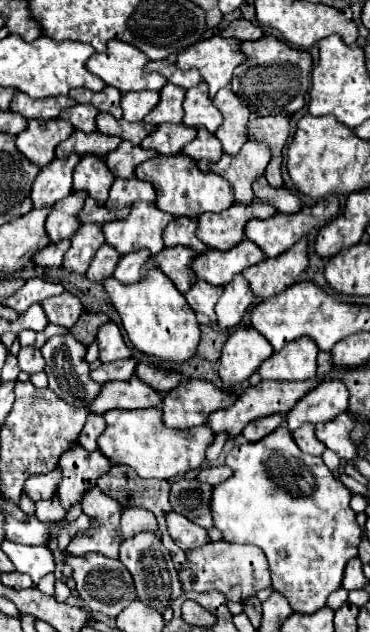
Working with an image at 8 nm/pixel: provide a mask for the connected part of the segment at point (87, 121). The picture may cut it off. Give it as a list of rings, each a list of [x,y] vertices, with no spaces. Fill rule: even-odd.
[[[75,104],[71,110],[63,112],[59,116],[59,120],[69,120],[75,130],[89,134],[89,132],[97,130],[95,128],[95,116],[97,116],[97,108],[93,108],[89,104]]]

